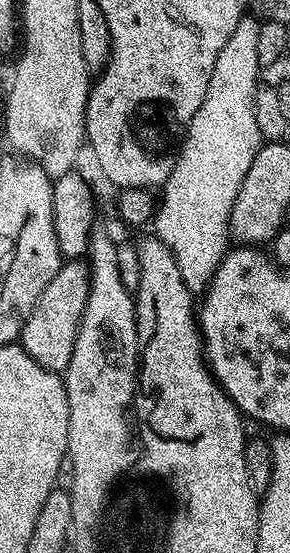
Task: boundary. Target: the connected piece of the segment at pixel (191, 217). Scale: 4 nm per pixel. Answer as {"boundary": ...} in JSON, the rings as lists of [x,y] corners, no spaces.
{"boundary":[[[241,17],[238,25],[234,28],[234,33],[230,33],[230,41],[226,41],[225,47],[222,48],[222,53],[218,53],[218,61],[214,61],[214,73],[210,73],[210,86],[206,88],[206,97],[202,100],[202,105],[198,105],[198,113],[194,113],[194,117],[188,126],[188,132],[184,134],[184,143],[180,147],[174,169],[170,173],[168,180],[162,185],[164,200],[161,203],[159,200],[158,206],[154,211],[155,238],[161,239],[166,245],[166,249],[170,249],[170,253],[174,253],[174,261],[178,265],[178,270],[182,273],[182,281],[186,281],[186,289],[190,289],[193,296],[196,297],[203,296],[204,292],[208,290],[208,286],[212,284],[212,278],[218,269],[218,265],[230,250],[230,236],[228,233],[230,213],[234,209],[234,201],[238,197],[238,189],[242,189],[246,173],[250,173],[250,165],[254,165],[254,157],[260,152],[262,146],[262,136],[258,129],[258,117],[256,116],[256,82],[260,80],[261,69],[260,62],[258,61],[258,33],[260,32],[260,24],[261,20],[255,17]]]}

